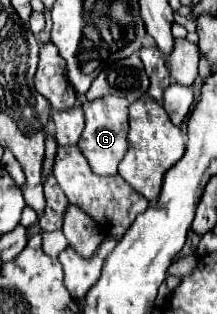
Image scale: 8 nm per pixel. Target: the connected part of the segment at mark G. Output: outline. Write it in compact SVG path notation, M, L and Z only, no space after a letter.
M107 95L83 105L85 131L79 139L79 149L97 175L117 175L117 165L127 153L127 99Z

